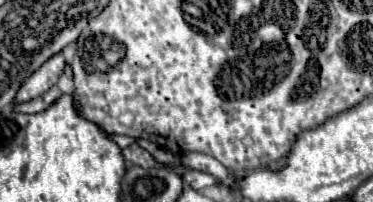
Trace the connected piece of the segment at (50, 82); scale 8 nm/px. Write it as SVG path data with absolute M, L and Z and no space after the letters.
M54 54L52 58L48 58L48 62L44 62L18 90L16 94L16 102L26 102L26 100L32 100L32 98L38 98L40 94L44 94L48 88L52 88L60 74L64 72L66 68L66 60L64 60L64 54Z

